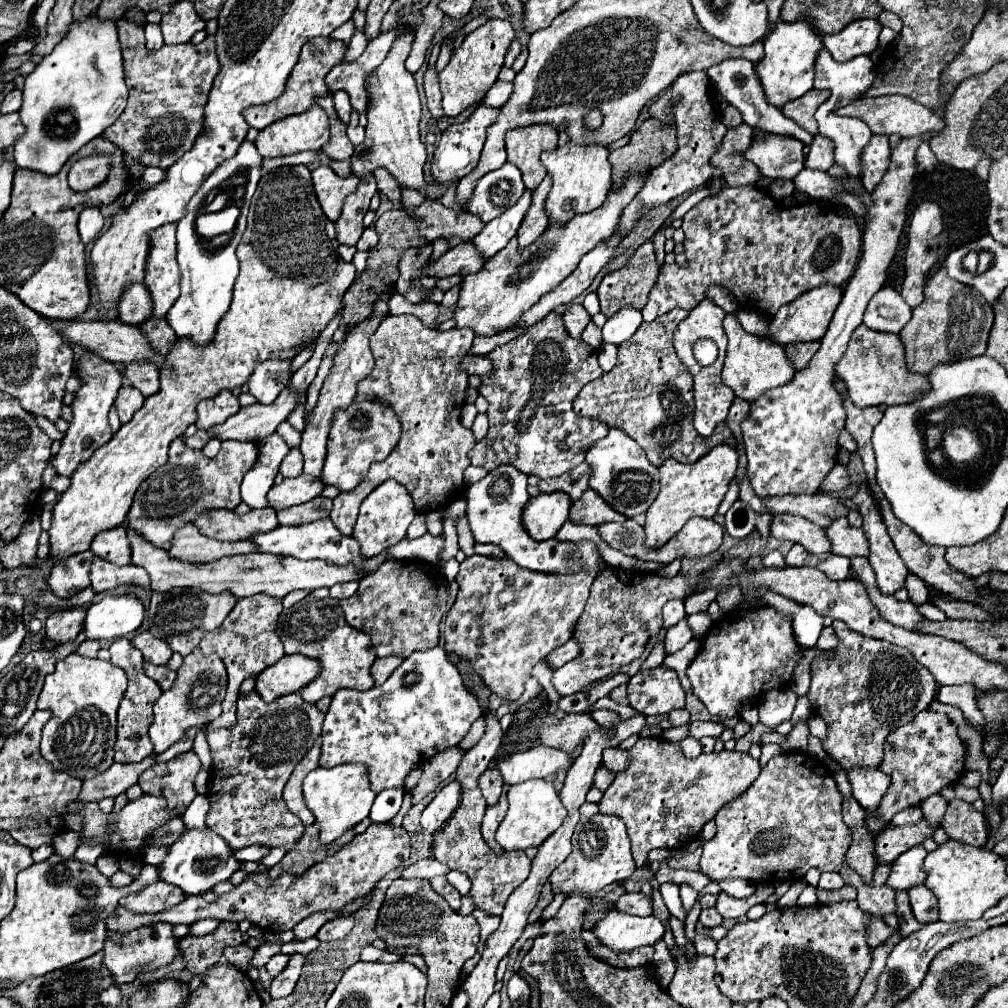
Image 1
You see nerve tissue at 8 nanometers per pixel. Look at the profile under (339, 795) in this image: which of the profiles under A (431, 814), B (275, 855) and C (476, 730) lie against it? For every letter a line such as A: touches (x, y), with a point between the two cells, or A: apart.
A: apart
B: apart
C: apart

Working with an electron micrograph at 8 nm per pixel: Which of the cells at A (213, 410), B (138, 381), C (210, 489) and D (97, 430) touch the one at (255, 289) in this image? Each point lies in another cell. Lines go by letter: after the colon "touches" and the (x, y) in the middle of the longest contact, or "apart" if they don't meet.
A: touches (206, 398)
B: touches (159, 384)
C: touches (138, 488)
D: touches (91, 455)

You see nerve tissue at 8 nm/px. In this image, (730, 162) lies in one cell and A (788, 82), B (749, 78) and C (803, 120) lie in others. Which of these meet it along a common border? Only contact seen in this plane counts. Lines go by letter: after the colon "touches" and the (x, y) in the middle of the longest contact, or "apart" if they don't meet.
A: apart
B: touches (748, 124)
C: apart

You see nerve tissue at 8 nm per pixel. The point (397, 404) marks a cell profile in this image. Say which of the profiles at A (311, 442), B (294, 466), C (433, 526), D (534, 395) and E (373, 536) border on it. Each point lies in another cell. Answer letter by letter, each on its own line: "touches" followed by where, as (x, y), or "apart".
A: touches (372, 354)
B: apart
C: touches (433, 511)
D: touches (469, 451)
E: touches (378, 485)

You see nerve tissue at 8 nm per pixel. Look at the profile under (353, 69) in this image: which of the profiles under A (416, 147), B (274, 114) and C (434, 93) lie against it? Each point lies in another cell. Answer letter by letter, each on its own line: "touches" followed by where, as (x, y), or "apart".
A: touches (372, 75)
B: touches (326, 76)
C: apart

